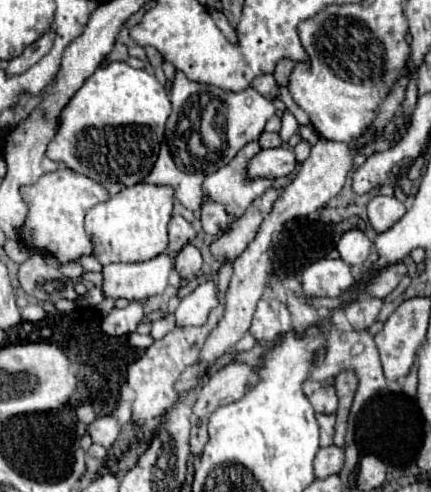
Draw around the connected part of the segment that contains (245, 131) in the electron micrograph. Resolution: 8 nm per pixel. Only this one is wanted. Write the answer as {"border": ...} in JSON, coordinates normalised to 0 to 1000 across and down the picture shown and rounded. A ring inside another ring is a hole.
{"border":[[[571,179],[557,187],[506,187],[515,207],[524,211],[524,280],[529,309],[510,321],[506,337],[529,333],[561,297],[594,285],[613,252],[626,236],[640,232],[636,211],[599,191],[589,179]]]}

